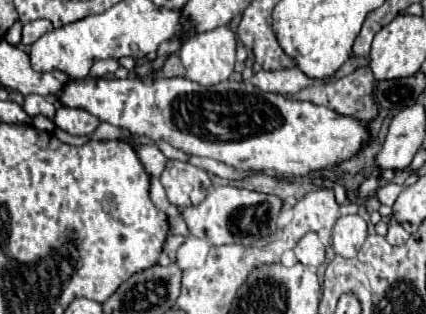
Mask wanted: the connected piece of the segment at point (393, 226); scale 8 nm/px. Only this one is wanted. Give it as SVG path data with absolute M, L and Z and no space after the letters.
M391 222L389 224L389 232L387 232L385 238L387 238L389 244L399 246L399 244L405 244L409 240L409 234L403 230L403 226L399 222Z

